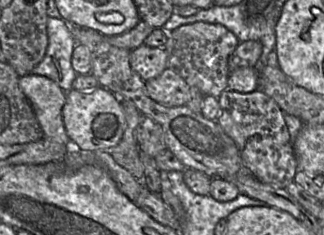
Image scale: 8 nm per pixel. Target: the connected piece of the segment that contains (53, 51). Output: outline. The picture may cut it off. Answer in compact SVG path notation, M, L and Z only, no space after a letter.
M48 17L48 45L43 59L33 68L32 73L53 80L63 91L72 89L77 73L72 68L72 52L77 43L72 35L69 22Z

